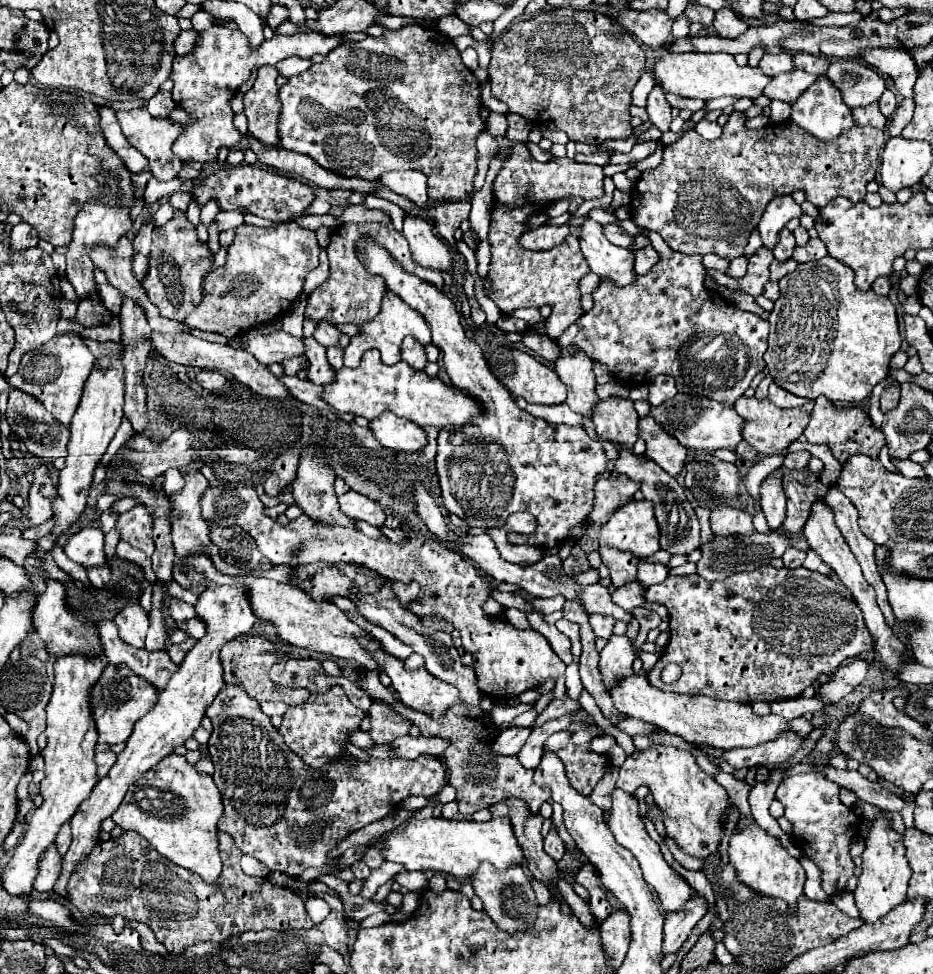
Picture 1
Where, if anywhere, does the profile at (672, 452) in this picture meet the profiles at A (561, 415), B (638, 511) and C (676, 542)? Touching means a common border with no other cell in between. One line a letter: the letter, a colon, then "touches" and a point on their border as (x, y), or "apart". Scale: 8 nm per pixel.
A: apart
B: apart
C: touches (659, 465)

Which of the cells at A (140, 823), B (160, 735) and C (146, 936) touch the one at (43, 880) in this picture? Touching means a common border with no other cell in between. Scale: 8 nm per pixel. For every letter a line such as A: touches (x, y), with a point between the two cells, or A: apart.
A: apart
B: touches (60, 872)
C: apart

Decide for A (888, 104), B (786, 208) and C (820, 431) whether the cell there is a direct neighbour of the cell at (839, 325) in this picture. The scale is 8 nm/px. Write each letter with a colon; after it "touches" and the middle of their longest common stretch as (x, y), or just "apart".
A: apart
B: apart
C: touches (826, 397)

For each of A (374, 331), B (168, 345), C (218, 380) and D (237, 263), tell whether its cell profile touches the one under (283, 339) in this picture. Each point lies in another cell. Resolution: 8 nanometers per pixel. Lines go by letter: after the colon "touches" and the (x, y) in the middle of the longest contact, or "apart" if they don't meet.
A: apart
B: touches (256, 358)
C: apart
D: touches (247, 330)

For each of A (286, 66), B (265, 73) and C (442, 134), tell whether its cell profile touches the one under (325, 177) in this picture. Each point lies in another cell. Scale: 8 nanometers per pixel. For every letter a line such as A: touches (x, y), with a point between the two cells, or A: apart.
A: apart
B: touches (262, 141)
C: touches (325, 167)

